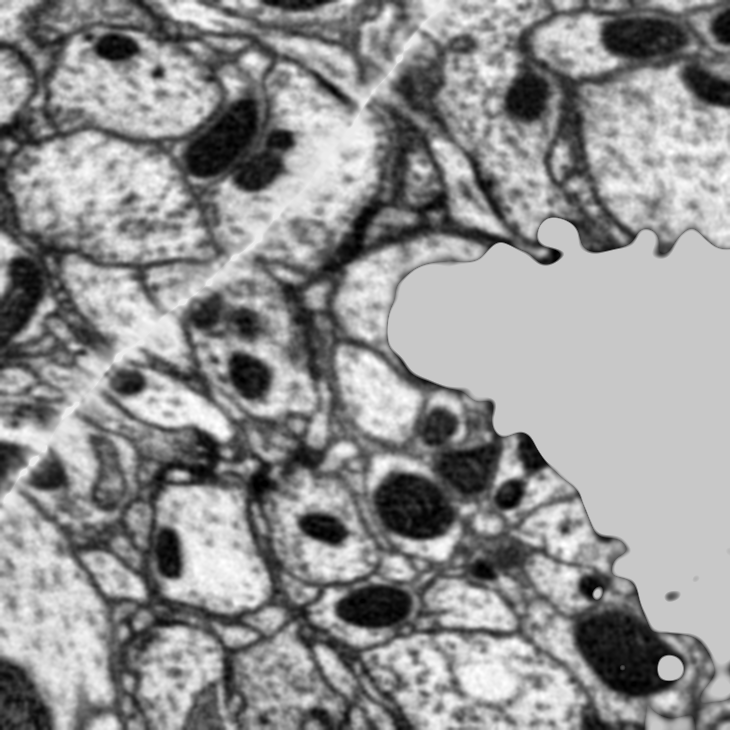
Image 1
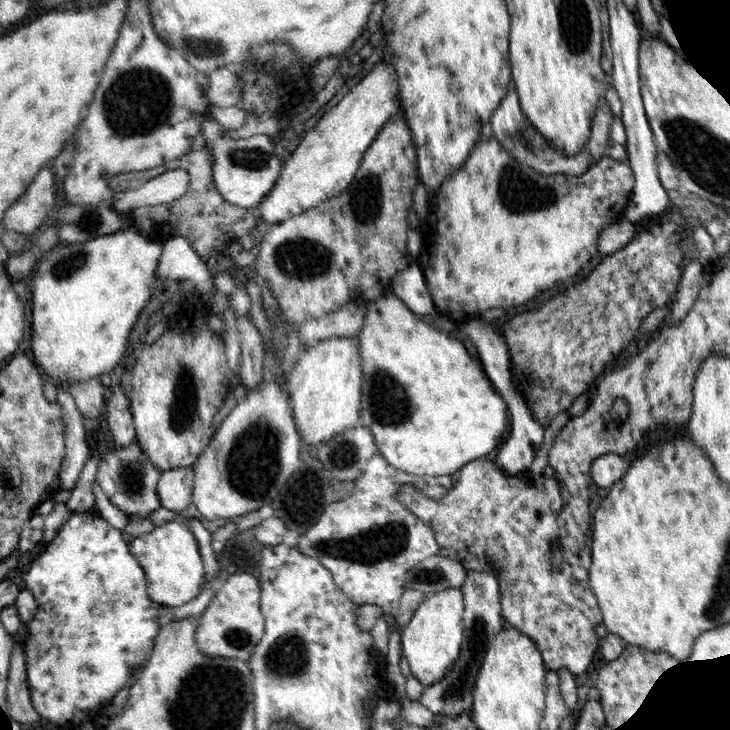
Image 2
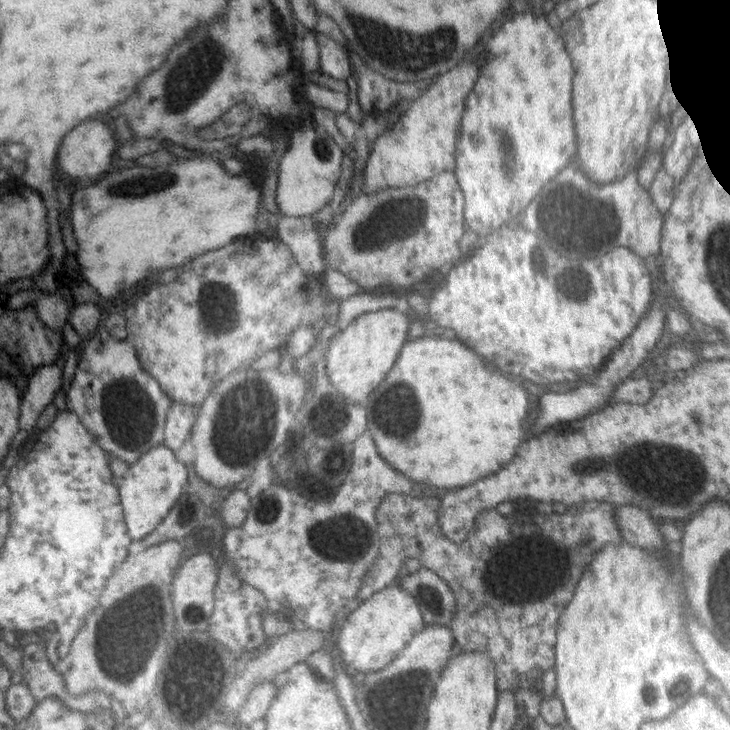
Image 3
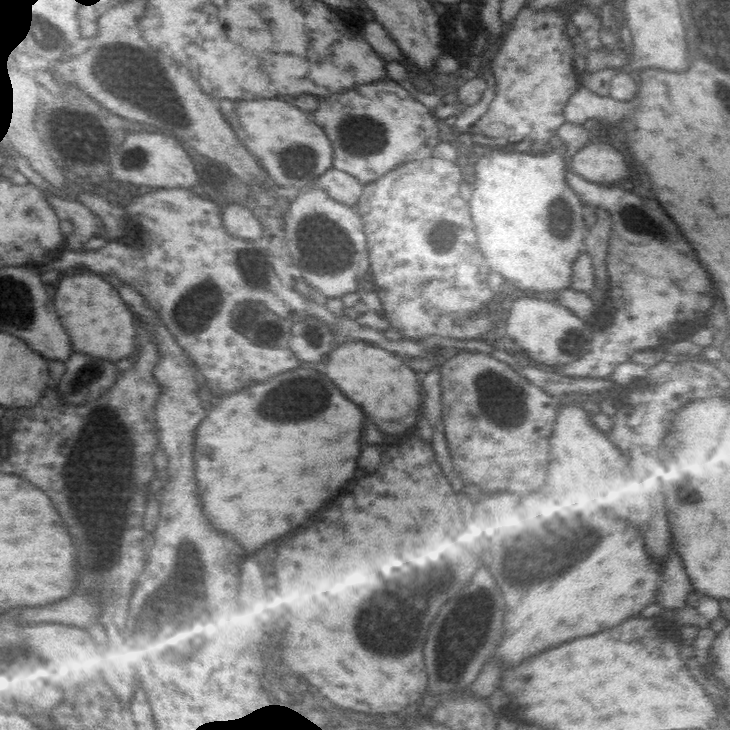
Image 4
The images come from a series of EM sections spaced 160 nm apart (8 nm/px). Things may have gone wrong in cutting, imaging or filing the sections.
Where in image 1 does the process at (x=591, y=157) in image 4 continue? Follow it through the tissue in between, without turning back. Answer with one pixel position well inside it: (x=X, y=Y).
(x=114, y=579)

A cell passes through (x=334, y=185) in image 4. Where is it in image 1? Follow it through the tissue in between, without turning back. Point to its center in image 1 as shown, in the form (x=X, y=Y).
(x=395, y=568)

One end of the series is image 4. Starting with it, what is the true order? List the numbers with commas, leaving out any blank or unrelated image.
4, 3, 1, 2

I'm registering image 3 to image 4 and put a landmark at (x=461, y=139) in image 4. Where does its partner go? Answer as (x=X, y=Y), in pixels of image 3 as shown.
(x=98, y=308)

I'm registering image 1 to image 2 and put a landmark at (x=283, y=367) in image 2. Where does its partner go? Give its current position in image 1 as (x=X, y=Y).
(x=354, y=457)

